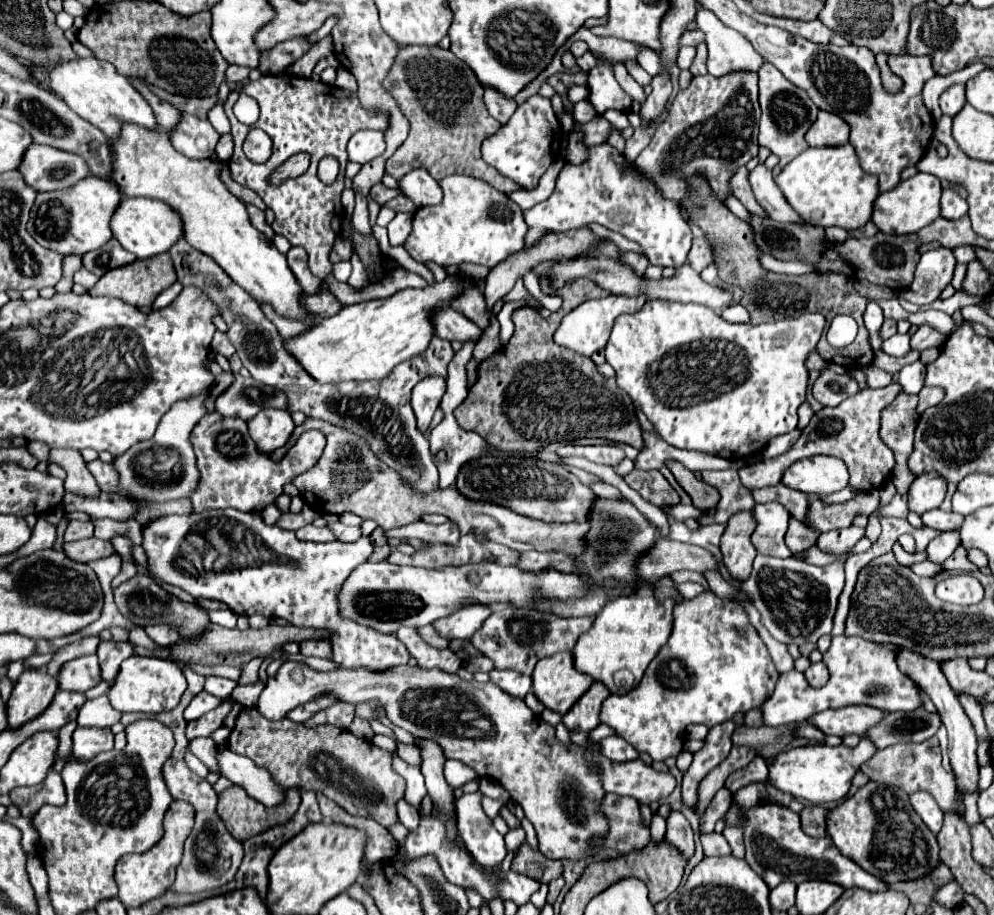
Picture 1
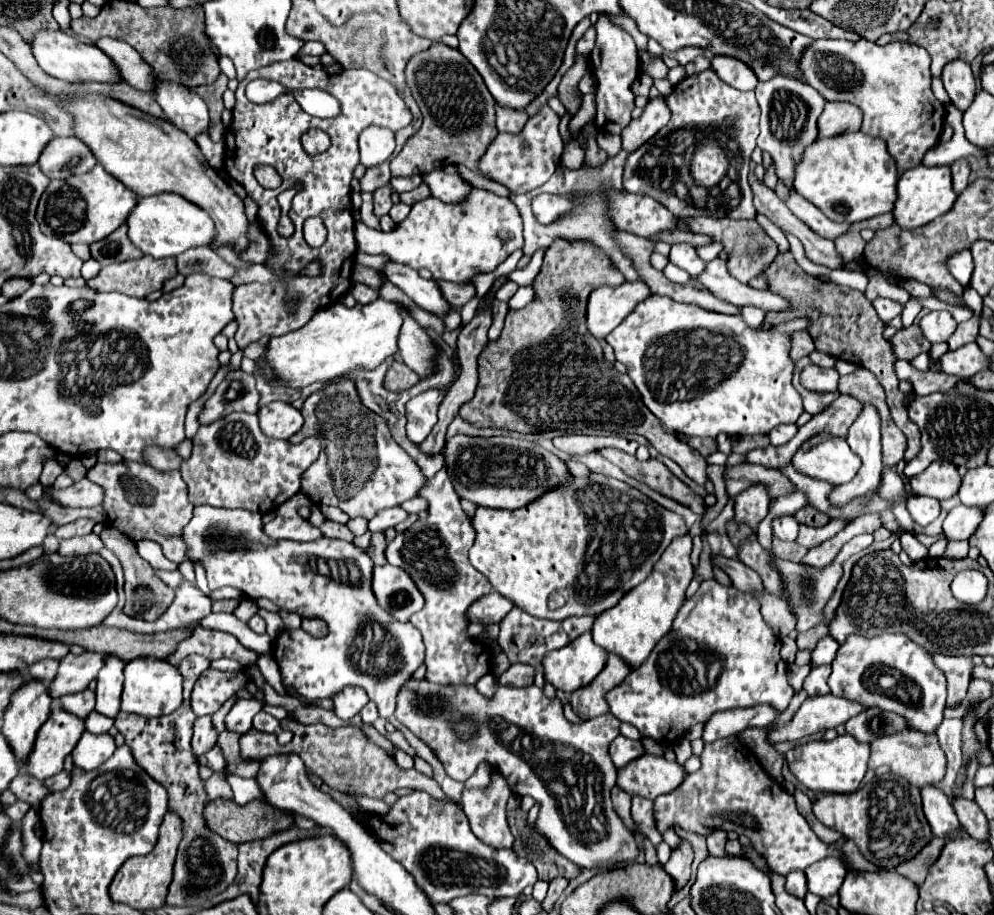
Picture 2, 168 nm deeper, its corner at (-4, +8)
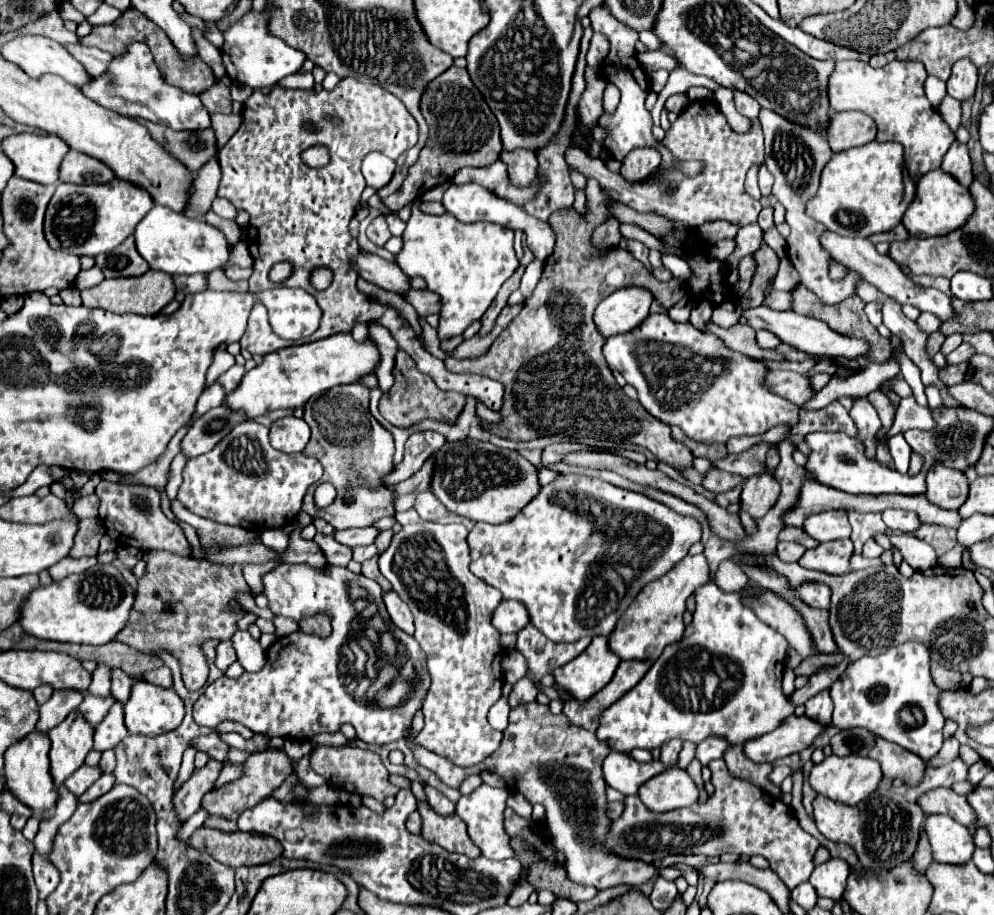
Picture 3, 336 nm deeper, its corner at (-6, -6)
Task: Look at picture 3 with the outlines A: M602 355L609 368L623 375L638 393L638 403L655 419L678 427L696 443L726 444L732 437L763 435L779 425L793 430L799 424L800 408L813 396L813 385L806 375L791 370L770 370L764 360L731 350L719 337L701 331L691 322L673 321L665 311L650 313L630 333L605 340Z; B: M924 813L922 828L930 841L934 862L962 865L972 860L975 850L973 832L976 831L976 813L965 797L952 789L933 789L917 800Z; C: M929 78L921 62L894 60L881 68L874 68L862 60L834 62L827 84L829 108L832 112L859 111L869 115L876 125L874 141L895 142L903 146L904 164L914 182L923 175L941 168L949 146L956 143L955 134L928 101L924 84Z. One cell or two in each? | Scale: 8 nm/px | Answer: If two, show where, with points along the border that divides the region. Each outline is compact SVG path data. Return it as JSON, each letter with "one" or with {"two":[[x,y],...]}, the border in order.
{"A":{"two":[[770,370],[763,378],[764,384],[772,392],[779,394],[800,407]]},"B":{"two":[[924,816],[931,813],[948,814],[972,833]]},"C":"one"}

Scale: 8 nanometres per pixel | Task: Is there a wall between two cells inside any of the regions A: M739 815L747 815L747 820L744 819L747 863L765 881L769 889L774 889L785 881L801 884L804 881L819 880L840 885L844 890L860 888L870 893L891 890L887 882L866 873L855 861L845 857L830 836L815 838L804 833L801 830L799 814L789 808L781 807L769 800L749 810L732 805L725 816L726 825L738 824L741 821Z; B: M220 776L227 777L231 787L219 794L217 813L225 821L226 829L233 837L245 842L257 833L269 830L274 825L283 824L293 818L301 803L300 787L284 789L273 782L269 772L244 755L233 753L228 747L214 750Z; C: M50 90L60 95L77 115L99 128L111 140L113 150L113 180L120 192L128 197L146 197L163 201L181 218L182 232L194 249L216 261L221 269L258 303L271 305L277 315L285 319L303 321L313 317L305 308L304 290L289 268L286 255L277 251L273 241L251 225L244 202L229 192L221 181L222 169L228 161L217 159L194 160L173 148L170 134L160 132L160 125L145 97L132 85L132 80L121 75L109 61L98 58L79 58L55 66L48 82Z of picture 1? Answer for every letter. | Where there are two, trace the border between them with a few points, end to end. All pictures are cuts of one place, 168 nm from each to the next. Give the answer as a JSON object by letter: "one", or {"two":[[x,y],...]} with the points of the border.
{"A":"one","B":{"two":[[234,785],[239,784],[253,798],[268,806],[279,803],[286,789]]},"C":{"two":[[159,131],[141,127],[134,123],[126,123],[121,128],[120,135],[111,141]]}}

